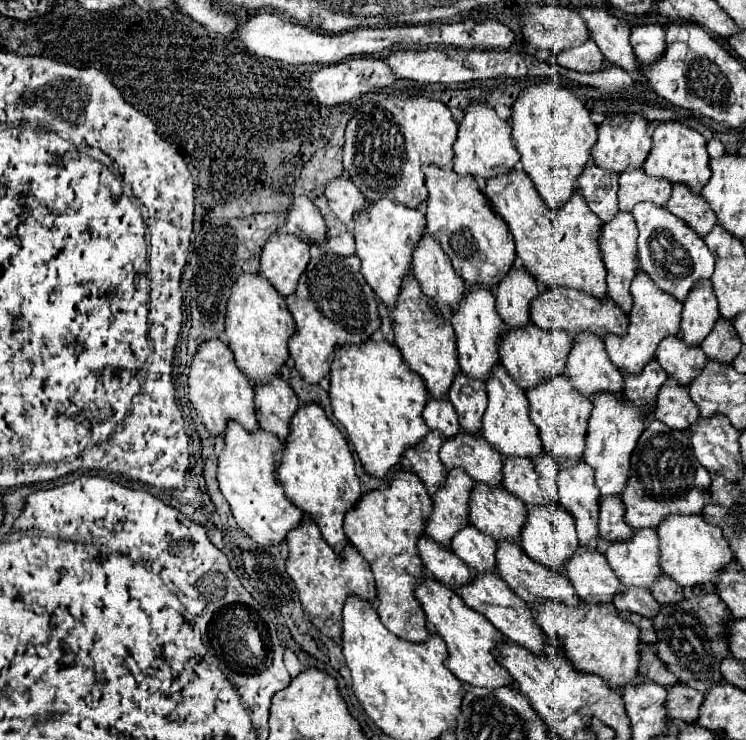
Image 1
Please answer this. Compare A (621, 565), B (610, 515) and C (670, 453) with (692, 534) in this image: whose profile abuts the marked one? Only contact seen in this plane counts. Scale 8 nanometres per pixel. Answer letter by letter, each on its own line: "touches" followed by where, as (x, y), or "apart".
A: touches (659, 551)
B: apart
C: touches (678, 514)

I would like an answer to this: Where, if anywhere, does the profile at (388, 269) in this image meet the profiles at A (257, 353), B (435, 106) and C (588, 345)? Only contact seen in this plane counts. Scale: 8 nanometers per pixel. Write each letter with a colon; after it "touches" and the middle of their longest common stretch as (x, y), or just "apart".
A: apart
B: touches (393, 201)
C: apart

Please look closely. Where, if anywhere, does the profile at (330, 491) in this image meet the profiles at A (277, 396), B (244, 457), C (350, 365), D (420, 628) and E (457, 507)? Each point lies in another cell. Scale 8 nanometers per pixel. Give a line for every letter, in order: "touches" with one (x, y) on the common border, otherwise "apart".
A: touches (290, 424)
B: touches (283, 488)
C: touches (349, 444)
D: touches (345, 516)
E: apart

